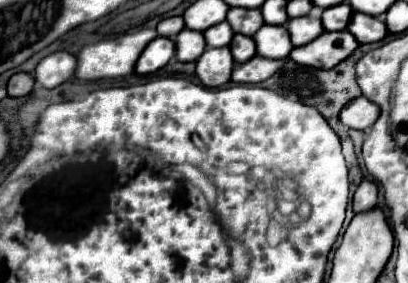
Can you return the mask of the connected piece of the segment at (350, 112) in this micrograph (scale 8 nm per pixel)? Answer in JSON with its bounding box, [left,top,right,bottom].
[339,95,379,131]

